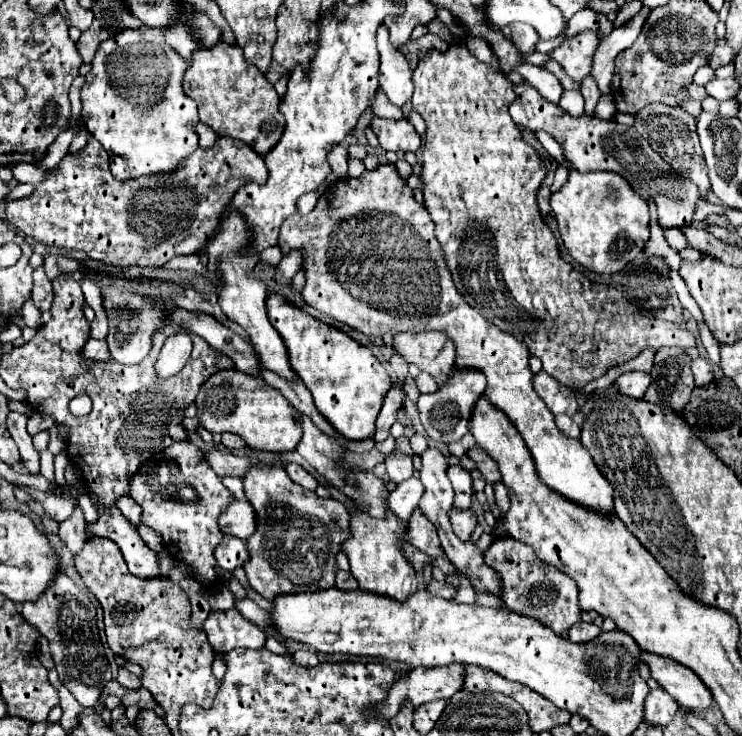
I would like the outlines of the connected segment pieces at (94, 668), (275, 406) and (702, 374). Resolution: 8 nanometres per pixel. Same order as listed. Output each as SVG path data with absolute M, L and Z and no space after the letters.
M58 573L52 585L36 601L22 605L22 615L28 623L38 627L42 635L48 637L50 653L56 663L60 681L68 687L76 701L82 707L96 707L104 683L112 679L112 671L104 653L100 629L96 625L98 603L92 599L92 595L80 589L64 573Z
M236 369L214 373L200 389L196 397L198 421L200 425L214 433L234 433L240 435L250 449L284 453L294 451L298 441L302 439L302 427L298 423L298 411L288 403L284 395L280 395L274 387L270 387L262 377L250 377Z
M706 359L692 361L692 373L694 373L694 379L696 379L696 385L698 387L704 387L704 385L708 385L714 379L712 365Z

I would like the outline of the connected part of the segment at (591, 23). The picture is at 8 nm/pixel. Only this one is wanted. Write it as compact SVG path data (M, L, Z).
M582 9L578 11L572 19L570 19L570 25L568 25L568 37L580 33L582 29L588 29L588 27L598 27L596 25L596 17L594 17L594 11L592 9Z

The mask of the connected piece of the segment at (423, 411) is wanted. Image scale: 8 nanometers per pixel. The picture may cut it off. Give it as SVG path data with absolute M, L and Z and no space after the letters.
M462 367L456 371L452 377L444 381L444 385L436 393L426 393L420 395L418 399L418 411L420 411L420 421L432 441L442 441L442 443L452 443L464 437L468 433L468 419L472 415L472 407L476 399L484 393L486 389L486 379L482 371L476 371L476 367Z

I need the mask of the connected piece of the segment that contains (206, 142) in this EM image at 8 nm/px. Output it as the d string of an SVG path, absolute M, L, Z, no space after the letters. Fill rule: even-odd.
M198 123L196 125L196 133L200 137L200 149L210 149L210 147L216 145L216 139L220 139L220 135L216 135L216 131L212 131L204 123Z

